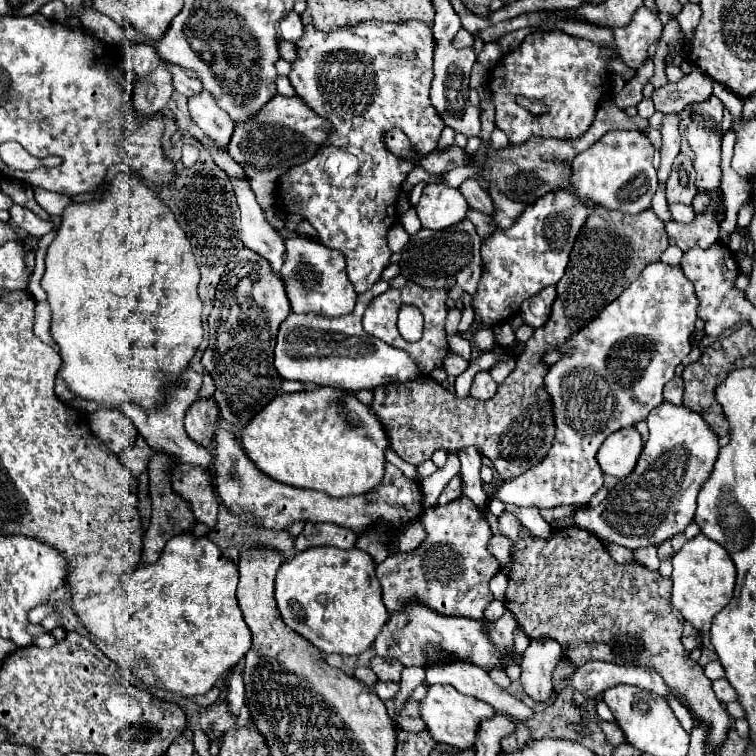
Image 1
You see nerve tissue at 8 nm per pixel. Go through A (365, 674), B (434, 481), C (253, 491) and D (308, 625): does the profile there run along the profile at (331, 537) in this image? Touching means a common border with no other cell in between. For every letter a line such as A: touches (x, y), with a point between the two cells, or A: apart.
A: apart
B: apart
C: touches (333, 523)
D: touches (325, 546)

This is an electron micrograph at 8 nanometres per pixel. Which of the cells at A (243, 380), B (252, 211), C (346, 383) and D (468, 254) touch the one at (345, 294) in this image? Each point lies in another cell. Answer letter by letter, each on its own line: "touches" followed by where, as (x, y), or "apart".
A: touches (285, 290)
B: touches (284, 253)
C: touches (328, 316)
D: apart

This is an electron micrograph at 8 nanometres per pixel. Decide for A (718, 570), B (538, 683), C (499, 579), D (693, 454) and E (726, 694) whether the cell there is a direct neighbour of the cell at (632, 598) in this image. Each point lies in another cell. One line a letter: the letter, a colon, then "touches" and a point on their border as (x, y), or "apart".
A: touches (672, 604)
B: touches (553, 640)
C: touches (506, 587)
D: touches (591, 532)
E: touches (716, 694)

